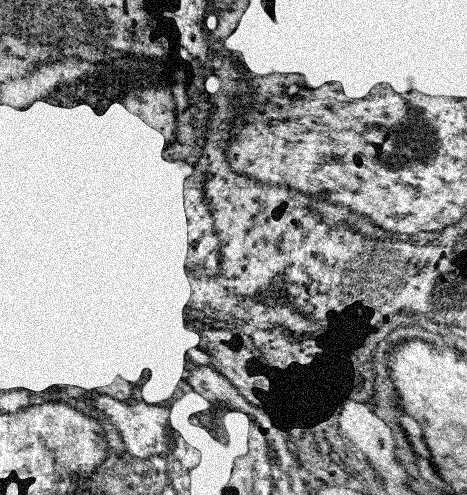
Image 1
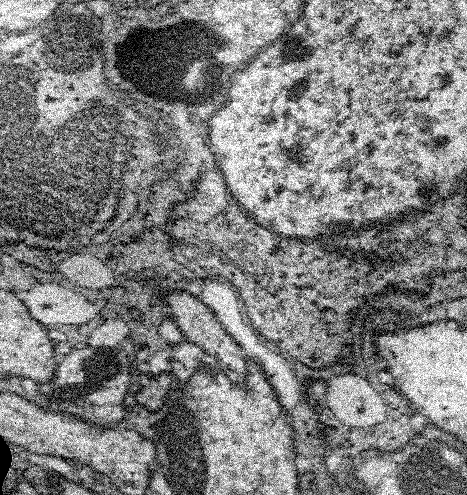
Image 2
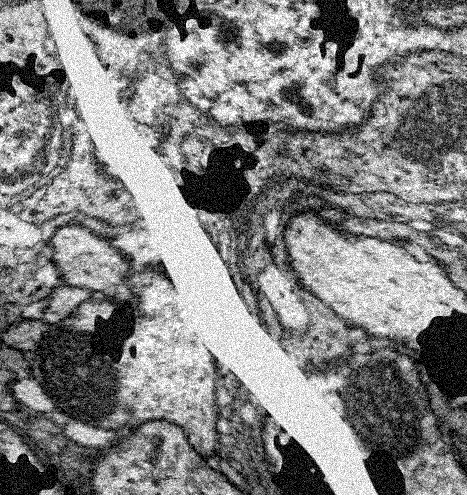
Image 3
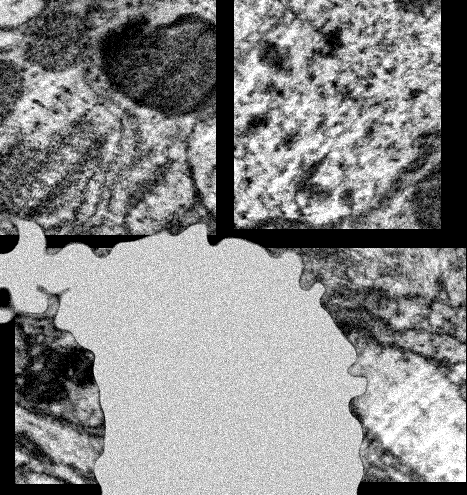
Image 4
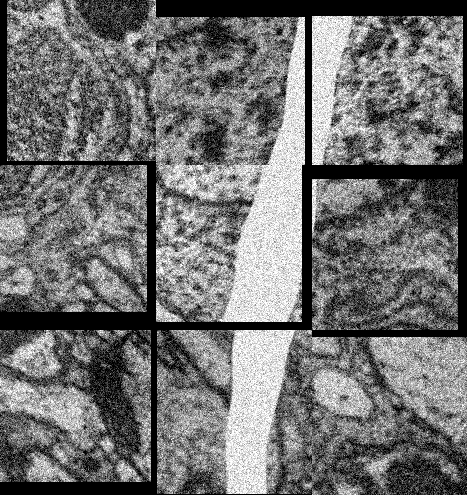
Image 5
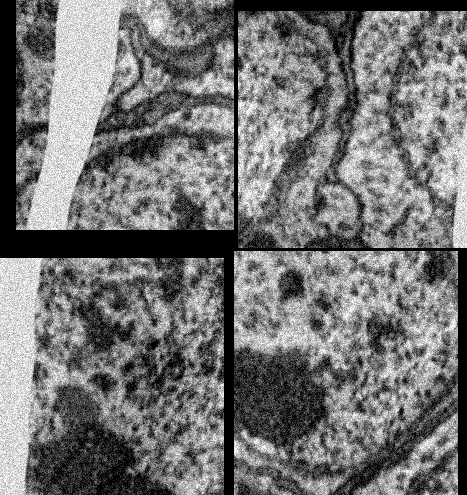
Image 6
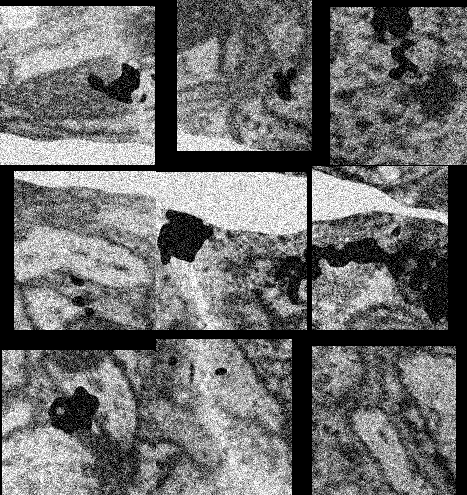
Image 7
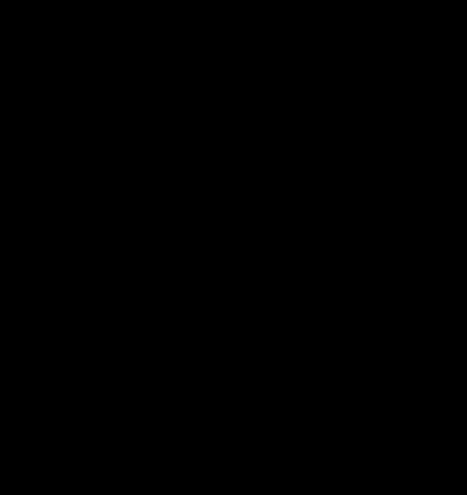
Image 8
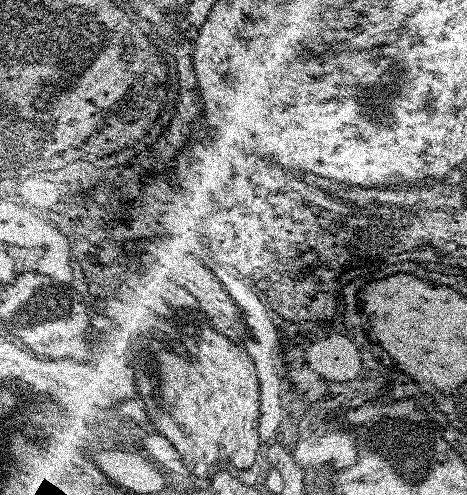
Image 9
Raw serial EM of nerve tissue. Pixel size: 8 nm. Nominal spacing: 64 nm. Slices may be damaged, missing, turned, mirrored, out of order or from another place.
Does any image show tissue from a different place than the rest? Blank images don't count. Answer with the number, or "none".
6

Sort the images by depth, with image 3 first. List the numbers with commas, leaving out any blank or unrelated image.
3, 4, 2, 5, 9, 1, 7

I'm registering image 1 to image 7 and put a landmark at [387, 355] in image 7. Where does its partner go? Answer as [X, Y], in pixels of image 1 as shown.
[393, 364]

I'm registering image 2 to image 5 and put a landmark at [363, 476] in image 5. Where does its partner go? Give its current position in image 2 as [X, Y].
[382, 488]

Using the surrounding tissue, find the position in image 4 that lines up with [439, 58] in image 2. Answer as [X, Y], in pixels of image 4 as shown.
[414, 75]

